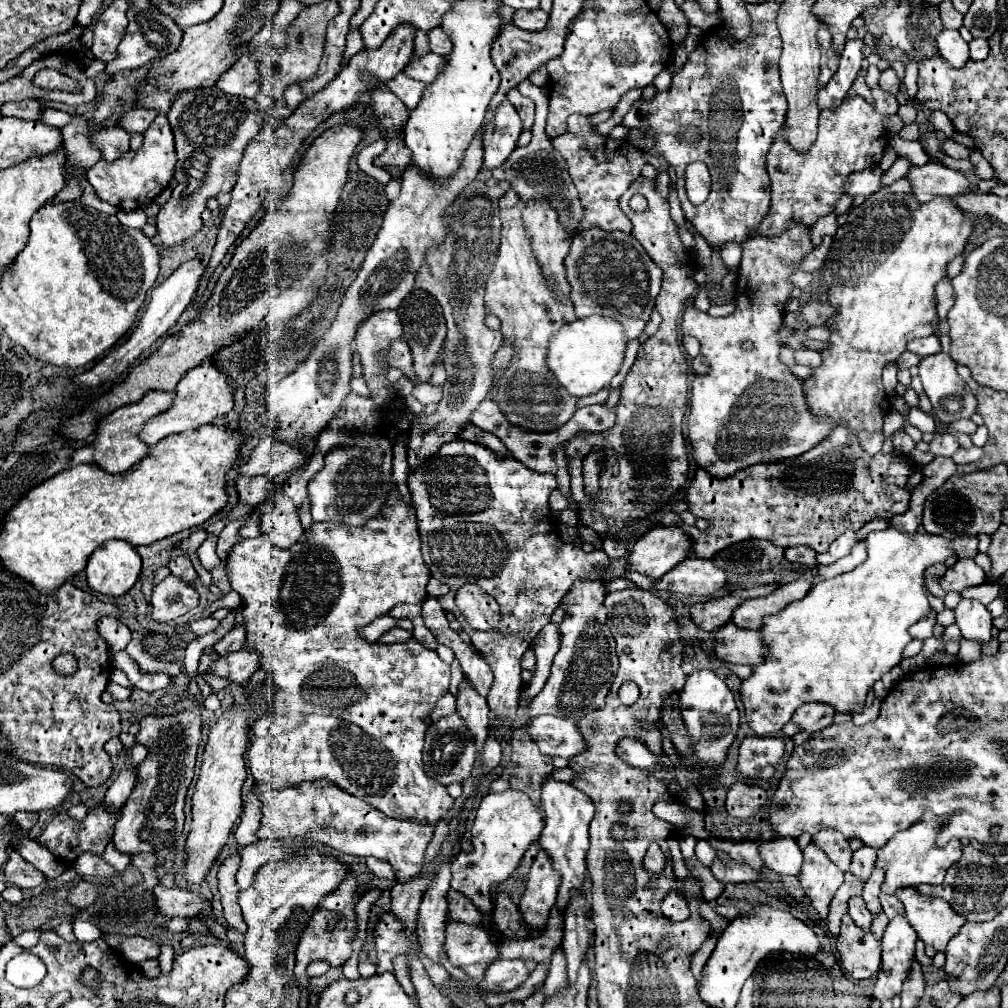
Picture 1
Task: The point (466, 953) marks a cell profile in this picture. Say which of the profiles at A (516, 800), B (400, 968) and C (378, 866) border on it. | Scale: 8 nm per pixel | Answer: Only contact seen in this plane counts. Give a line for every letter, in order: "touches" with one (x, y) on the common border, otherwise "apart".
A: touches (489, 930)
B: apart
C: apart

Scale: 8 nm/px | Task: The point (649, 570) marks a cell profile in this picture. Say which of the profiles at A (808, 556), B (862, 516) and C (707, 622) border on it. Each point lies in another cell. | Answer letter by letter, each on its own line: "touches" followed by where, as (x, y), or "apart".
A: apart
B: touches (686, 535)
C: apart

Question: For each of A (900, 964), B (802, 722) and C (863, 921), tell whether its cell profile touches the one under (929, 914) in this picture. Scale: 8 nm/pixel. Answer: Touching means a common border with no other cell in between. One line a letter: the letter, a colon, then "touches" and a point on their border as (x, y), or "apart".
A: touches (911, 926)
B: apart
C: apart

